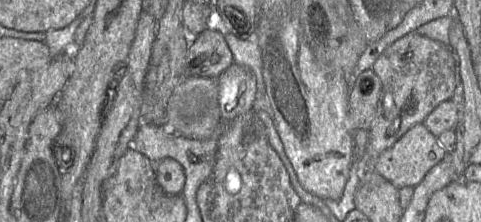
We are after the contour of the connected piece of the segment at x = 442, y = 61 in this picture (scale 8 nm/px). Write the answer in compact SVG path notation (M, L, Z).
M410 32L388 46L373 65L382 83L376 116L368 129L369 141L360 159L361 175L375 171L379 155L393 145L441 102L450 100L457 86L458 67L452 49L439 41Z

